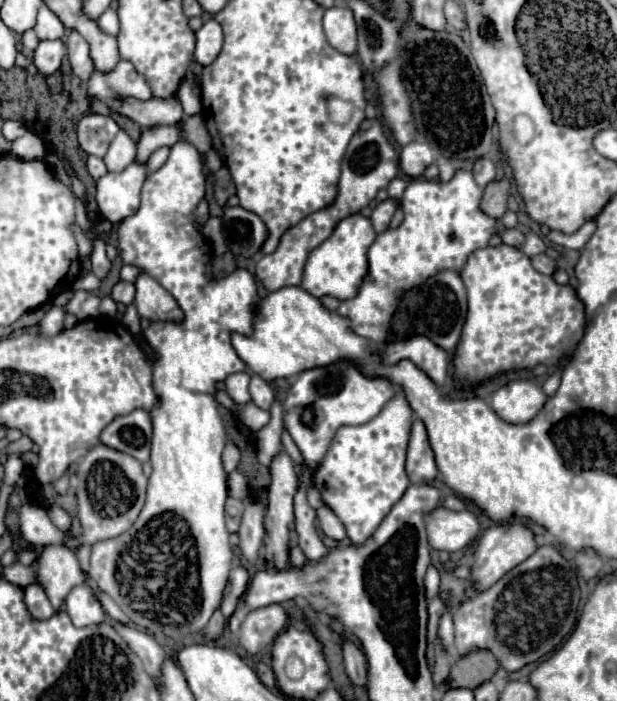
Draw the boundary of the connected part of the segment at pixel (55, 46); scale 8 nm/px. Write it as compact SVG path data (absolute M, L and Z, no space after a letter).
M44 40L34 50L32 62L40 74L50 76L60 68L64 54L66 54L66 46L62 44L62 40Z

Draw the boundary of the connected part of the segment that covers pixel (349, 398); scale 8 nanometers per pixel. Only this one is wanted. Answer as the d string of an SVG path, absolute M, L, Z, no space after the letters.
M352 360L304 370L296 376L284 400L284 428L314 470L324 458L336 430L346 424L366 424L394 396L394 384L382 376L366 376Z

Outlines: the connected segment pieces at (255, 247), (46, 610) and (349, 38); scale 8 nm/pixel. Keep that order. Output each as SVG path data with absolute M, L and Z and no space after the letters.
M226 206L224 214L222 214L222 230L226 234L226 246L234 256L242 256L242 258L252 258L256 252L258 256L262 254L262 244L268 238L268 228L262 222L260 216L256 216L250 210L244 210L242 206Z
M30 584L24 588L24 604L34 620L48 620L56 612L48 602L46 592L38 584Z
M332 6L324 12L324 34L342 54L356 54L356 22L348 6Z

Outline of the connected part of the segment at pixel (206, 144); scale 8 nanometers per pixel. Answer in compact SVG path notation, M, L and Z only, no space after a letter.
M184 116L182 122L180 122L180 130L184 134L184 138L194 144L202 154L206 154L212 144L210 144L210 136L208 136L208 130L204 126L204 120L202 116Z

